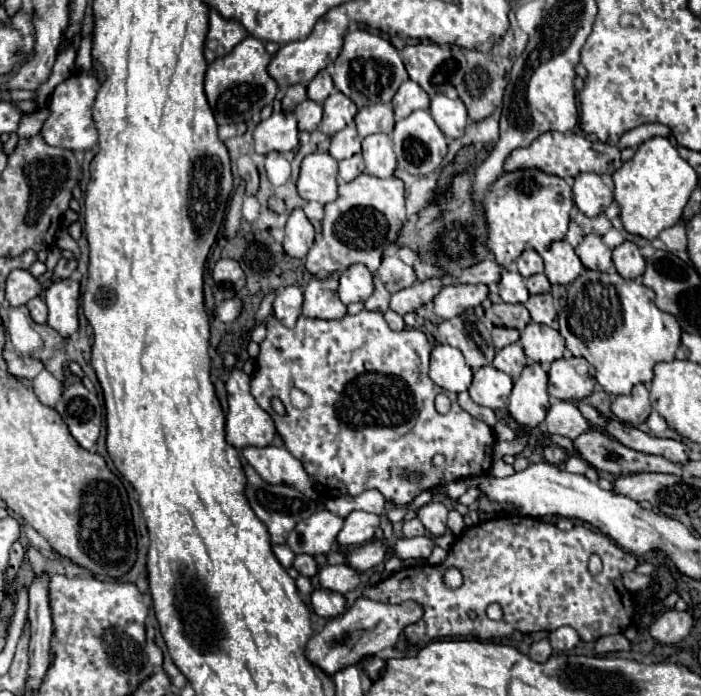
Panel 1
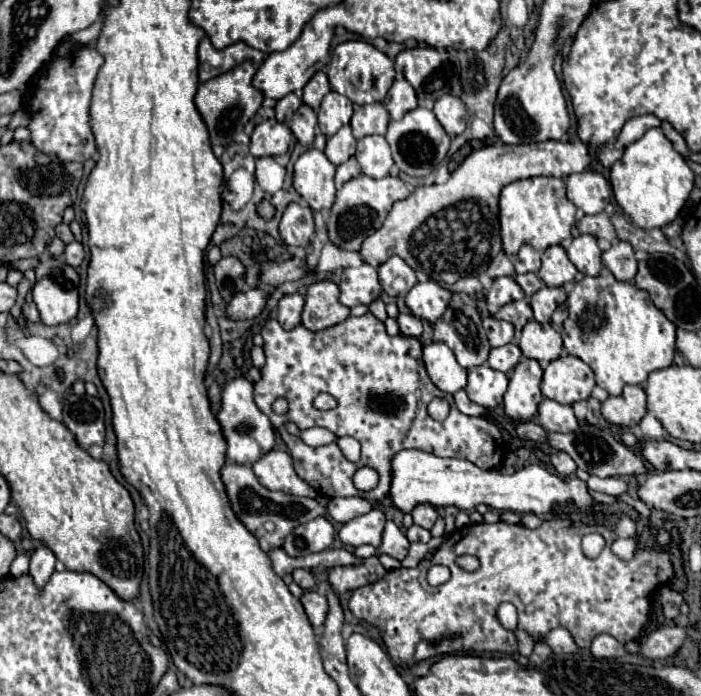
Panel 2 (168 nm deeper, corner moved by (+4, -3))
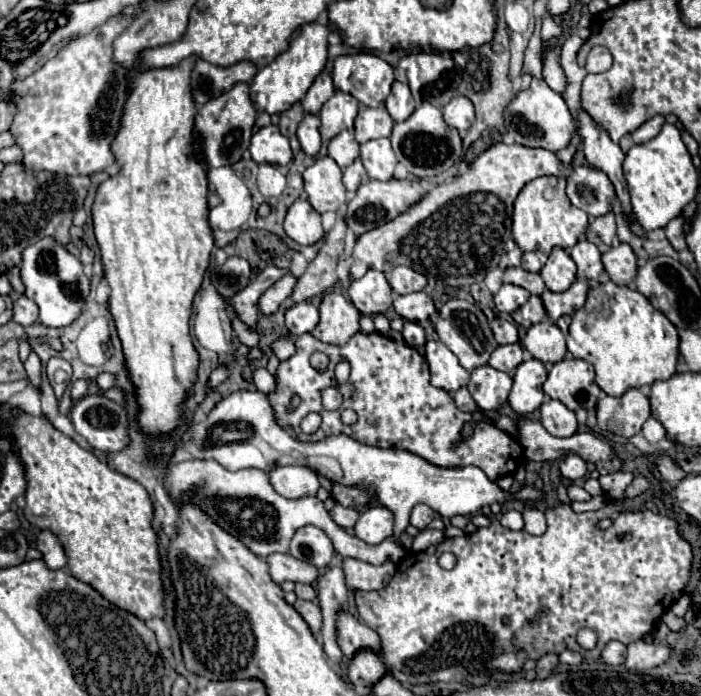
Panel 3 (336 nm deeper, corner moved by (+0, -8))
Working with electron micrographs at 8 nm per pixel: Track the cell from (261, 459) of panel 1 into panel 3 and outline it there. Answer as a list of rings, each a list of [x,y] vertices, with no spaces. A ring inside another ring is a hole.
[[[276,466],[268,472],[270,484],[284,498],[316,496],[320,482],[316,474],[306,466]]]

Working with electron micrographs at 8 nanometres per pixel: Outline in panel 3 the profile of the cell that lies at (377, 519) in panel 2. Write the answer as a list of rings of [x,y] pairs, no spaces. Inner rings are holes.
[[[372,506],[362,512],[360,520],[354,526],[354,534],[366,544],[380,544],[384,538],[392,534],[394,516],[384,506]]]

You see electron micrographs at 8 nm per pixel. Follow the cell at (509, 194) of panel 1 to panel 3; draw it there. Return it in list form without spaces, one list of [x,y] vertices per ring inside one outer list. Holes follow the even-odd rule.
[[[542,176],[528,182],[516,202],[512,216],[512,236],[522,252],[540,250],[542,254],[550,254],[554,246],[570,248],[578,242],[578,236],[588,228],[588,214],[576,206],[566,196],[566,178],[558,176]]]

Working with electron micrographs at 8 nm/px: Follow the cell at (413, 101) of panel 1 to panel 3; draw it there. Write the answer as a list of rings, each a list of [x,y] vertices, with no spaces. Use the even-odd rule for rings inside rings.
[[[394,82],[390,96],[386,98],[386,110],[390,112],[394,124],[404,122],[414,112],[414,98],[410,94],[408,84]]]

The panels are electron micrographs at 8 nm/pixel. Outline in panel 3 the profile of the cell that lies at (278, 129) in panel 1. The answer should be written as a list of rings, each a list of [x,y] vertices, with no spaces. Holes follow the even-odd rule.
[[[264,126],[260,128],[250,142],[250,154],[254,162],[268,162],[268,164],[288,164],[292,160],[290,142],[286,136],[280,134],[278,126]]]

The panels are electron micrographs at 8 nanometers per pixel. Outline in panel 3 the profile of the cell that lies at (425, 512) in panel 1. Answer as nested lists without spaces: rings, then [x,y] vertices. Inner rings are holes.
[[[418,504],[418,506],[414,506],[414,510],[412,510],[412,516],[410,516],[410,524],[412,526],[416,526],[418,530],[422,530],[422,528],[426,528],[432,520],[434,520],[434,510],[430,508],[430,506],[426,506],[426,504]]]

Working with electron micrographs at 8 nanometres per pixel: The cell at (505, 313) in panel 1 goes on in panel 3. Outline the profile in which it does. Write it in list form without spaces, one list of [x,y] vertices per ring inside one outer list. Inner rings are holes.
[[[530,296],[530,300],[524,306],[520,306],[512,317],[517,324],[524,328],[530,328],[536,322],[542,322],[546,318],[546,312],[544,312],[540,296]]]

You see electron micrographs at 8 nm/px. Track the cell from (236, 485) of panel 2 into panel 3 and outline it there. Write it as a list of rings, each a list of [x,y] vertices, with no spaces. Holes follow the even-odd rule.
[[[188,460],[188,462],[174,462],[168,466],[166,476],[164,476],[164,488],[168,494],[178,500],[182,492],[194,488],[194,502],[226,532],[242,540],[256,556],[266,558],[272,552],[288,552],[290,540],[294,532],[302,526],[314,524],[322,528],[334,542],[334,548],[342,556],[352,556],[370,564],[382,564],[386,560],[392,560],[398,564],[406,550],[394,536],[386,538],[384,542],[370,546],[360,542],[356,536],[350,536],[344,528],[336,526],[334,520],[330,518],[328,510],[318,498],[298,498],[298,500],[288,500],[276,494],[272,484],[268,482],[268,474],[258,470],[258,468],[246,468],[238,472],[226,470],[222,464],[214,460]]]

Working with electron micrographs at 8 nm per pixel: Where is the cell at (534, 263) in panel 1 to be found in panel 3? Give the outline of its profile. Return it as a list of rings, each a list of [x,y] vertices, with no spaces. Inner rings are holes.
[[[536,250],[524,252],[524,256],[522,256],[522,268],[528,270],[528,272],[540,272],[540,268],[544,266],[547,259],[548,256]]]

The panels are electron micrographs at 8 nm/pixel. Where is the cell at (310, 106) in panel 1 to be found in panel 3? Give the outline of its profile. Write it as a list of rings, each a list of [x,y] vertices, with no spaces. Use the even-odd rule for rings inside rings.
[[[304,114],[300,126],[298,126],[298,140],[302,144],[302,150],[308,156],[316,156],[320,150],[320,118],[314,114]]]

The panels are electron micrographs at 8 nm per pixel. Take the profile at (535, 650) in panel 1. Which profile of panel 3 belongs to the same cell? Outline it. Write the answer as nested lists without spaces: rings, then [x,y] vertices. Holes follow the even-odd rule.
[[[544,654],[540,660],[538,660],[538,666],[536,666],[536,672],[538,672],[538,678],[548,678],[554,670],[554,666],[558,664],[558,656],[556,654]]]

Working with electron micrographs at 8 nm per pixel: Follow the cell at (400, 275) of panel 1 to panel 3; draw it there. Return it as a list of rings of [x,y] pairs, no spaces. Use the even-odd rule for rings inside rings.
[[[396,266],[392,270],[388,282],[396,294],[418,292],[418,290],[424,290],[424,286],[426,286],[426,278],[418,272],[414,272],[412,268],[406,268],[406,266]]]

